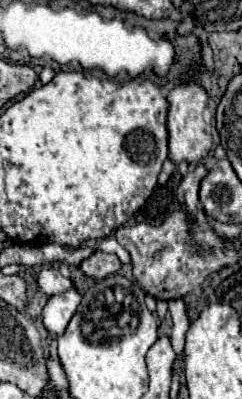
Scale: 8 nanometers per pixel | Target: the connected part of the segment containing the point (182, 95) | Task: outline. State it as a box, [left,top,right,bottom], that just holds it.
[168,83,212,165]

